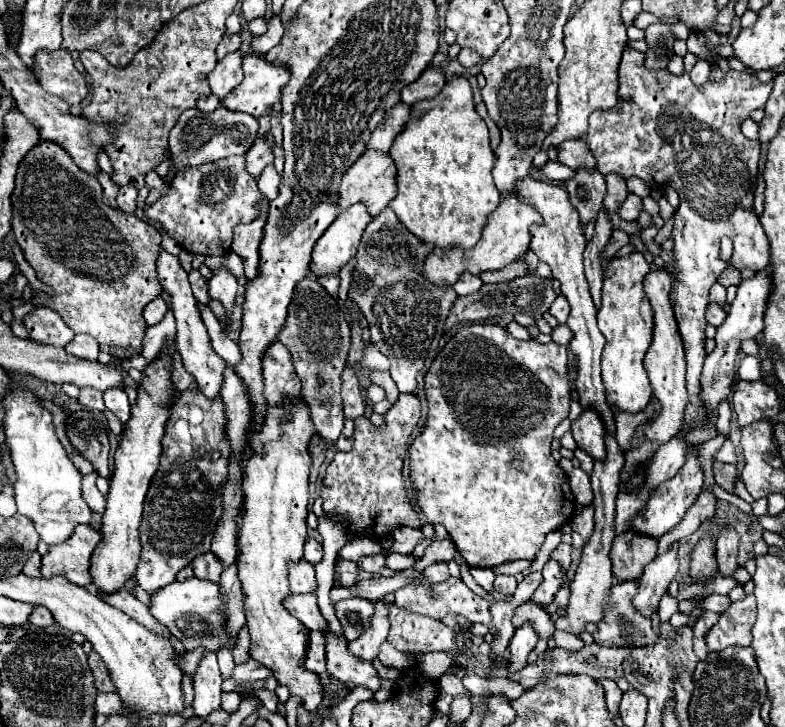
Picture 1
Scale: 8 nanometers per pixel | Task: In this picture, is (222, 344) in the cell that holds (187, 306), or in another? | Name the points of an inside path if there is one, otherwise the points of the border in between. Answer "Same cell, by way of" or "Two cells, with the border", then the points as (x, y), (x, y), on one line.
Two cells, with the border (198, 304), (204, 327), (207, 327), (207, 332), (210, 336), (211, 346), (223, 360), (227, 361), (229, 368)

